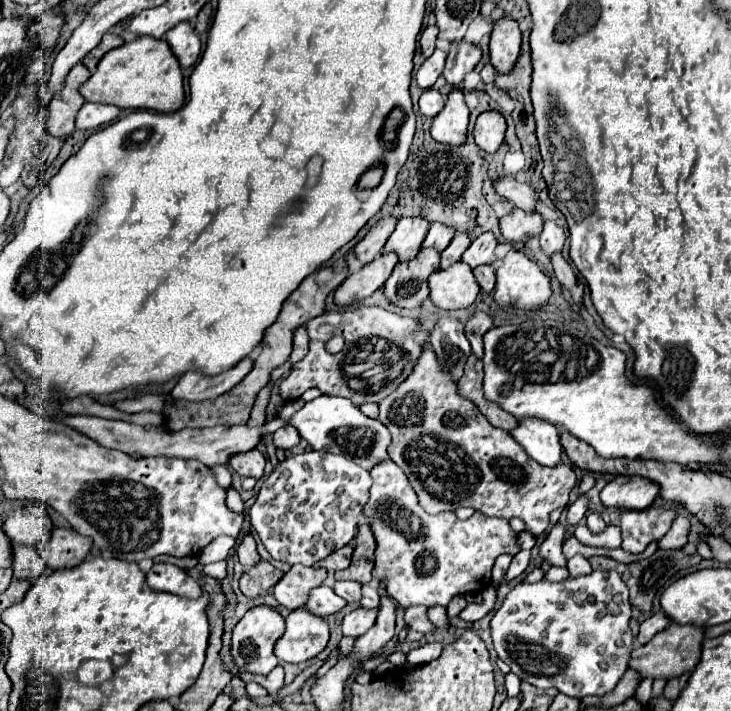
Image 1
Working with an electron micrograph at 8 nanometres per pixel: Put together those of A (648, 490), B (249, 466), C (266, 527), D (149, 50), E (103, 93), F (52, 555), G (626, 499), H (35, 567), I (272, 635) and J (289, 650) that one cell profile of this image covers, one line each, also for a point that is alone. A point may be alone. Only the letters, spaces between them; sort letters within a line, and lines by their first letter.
A G
B
C
D E
F
H
I
J

